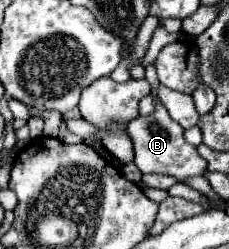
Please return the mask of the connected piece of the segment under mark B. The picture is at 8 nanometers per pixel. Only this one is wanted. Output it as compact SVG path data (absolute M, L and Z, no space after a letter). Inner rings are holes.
M158 101L158 107L154 115L150 117L138 117L130 121L128 125L128 135L134 143L134 153L136 153L136 165L142 173L158 173L158 175L170 175L176 179L176 183L186 183L190 177L198 177L206 173L206 159L202 159L196 151L194 145L190 145L184 139L184 129L180 123L170 119L168 111L162 107Z

